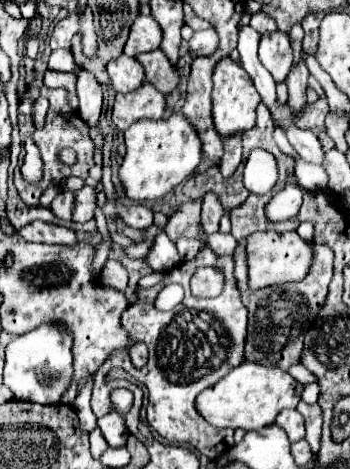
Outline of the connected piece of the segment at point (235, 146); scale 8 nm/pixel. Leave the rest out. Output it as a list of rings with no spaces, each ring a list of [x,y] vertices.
[[[240,135],[224,139],[224,157],[220,163],[220,173],[224,177],[230,177],[238,169],[240,163],[242,163],[242,139],[240,139]]]

